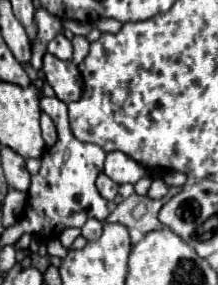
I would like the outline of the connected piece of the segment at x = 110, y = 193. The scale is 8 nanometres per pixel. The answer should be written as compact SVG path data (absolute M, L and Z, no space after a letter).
M101 173L101 175L97 177L97 191L99 191L99 195L105 197L107 201L113 201L115 195L117 195L117 191L119 191L119 185L117 185L115 181L111 181L105 173Z

